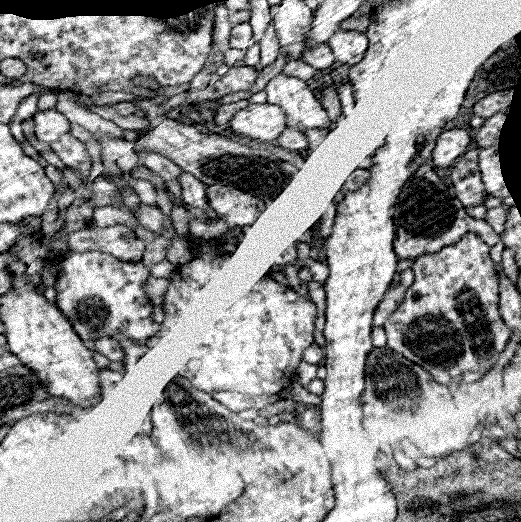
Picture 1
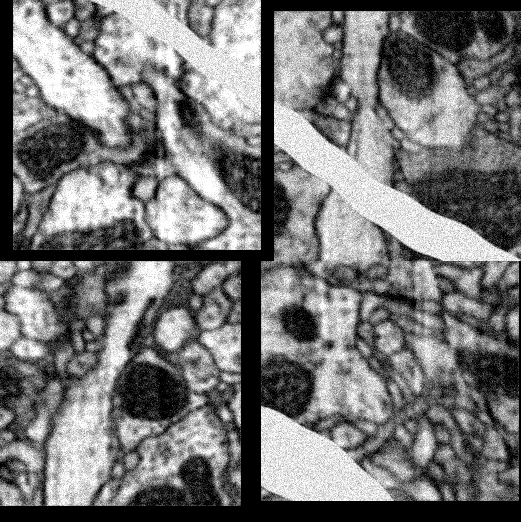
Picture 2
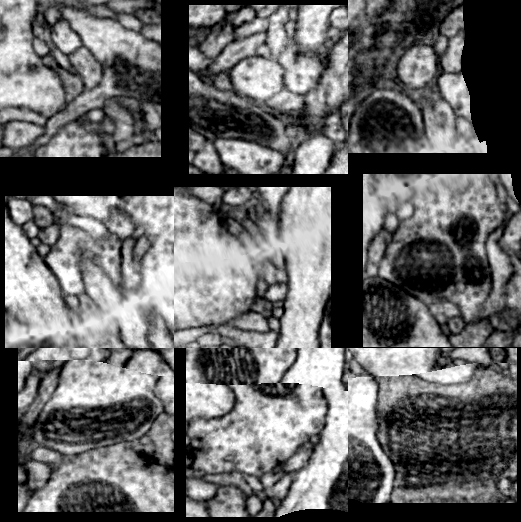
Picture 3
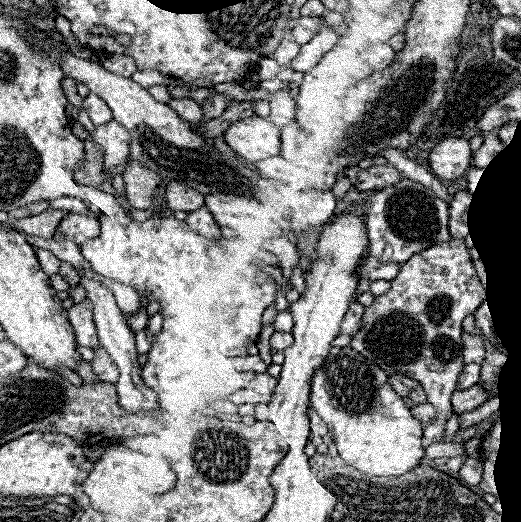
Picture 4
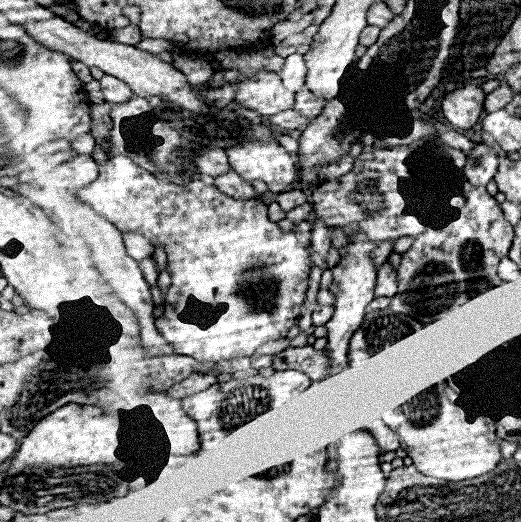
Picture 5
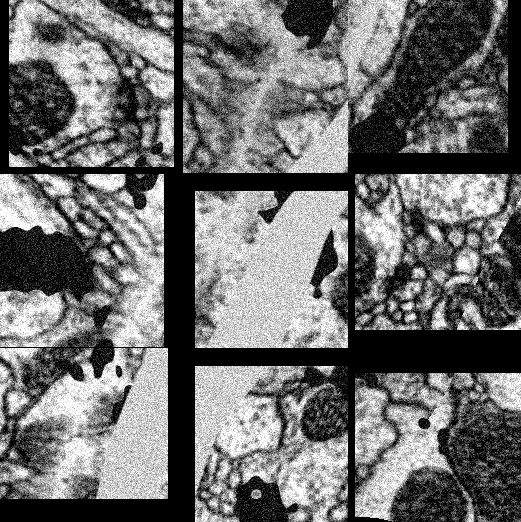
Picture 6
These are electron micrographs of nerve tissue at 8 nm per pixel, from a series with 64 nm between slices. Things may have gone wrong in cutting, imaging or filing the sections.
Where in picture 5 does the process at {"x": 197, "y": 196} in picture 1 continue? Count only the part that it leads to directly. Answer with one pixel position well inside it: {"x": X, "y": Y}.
{"x": 230, "y": 183}

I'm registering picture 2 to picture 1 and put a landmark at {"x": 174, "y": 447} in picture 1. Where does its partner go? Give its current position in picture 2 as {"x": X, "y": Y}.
{"x": 183, "y": 169}

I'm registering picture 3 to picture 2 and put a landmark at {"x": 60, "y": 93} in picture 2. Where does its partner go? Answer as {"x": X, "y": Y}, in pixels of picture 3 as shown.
{"x": 10, "y": 298}

